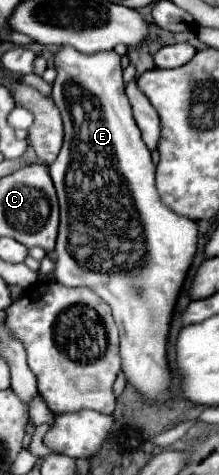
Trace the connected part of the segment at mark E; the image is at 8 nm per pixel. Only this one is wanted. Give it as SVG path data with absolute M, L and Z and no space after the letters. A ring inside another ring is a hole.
M63 46L57 56L55 56L55 70L57 70L57 80L53 84L53 100L61 112L63 124L65 124L65 142L63 148L57 156L57 160L49 166L53 184L57 188L57 198L59 198L59 206L61 206L61 224L59 224L59 236L57 236L57 268L55 268L55 280L59 280L65 286L87 286L93 292L97 292L111 308L113 308L113 316L115 322L119 326L119 334L121 334L121 372L127 380L127 384L131 384L141 396L147 398L147 402L151 404L165 404L171 396L171 370L169 370L169 362L167 362L167 338L169 338L169 328L171 328L171 318L173 318L173 310L177 304L177 298L183 290L187 272L193 264L195 252L197 252L197 224L189 218L181 218L179 214L173 214L161 200L155 188L155 164L151 162L151 152L147 150L141 132L133 120L131 114L131 106L125 98L125 86L123 86L123 76L121 76L121 58L119 54L111 52L95 52L95 54L83 54L73 50L71 46Z

